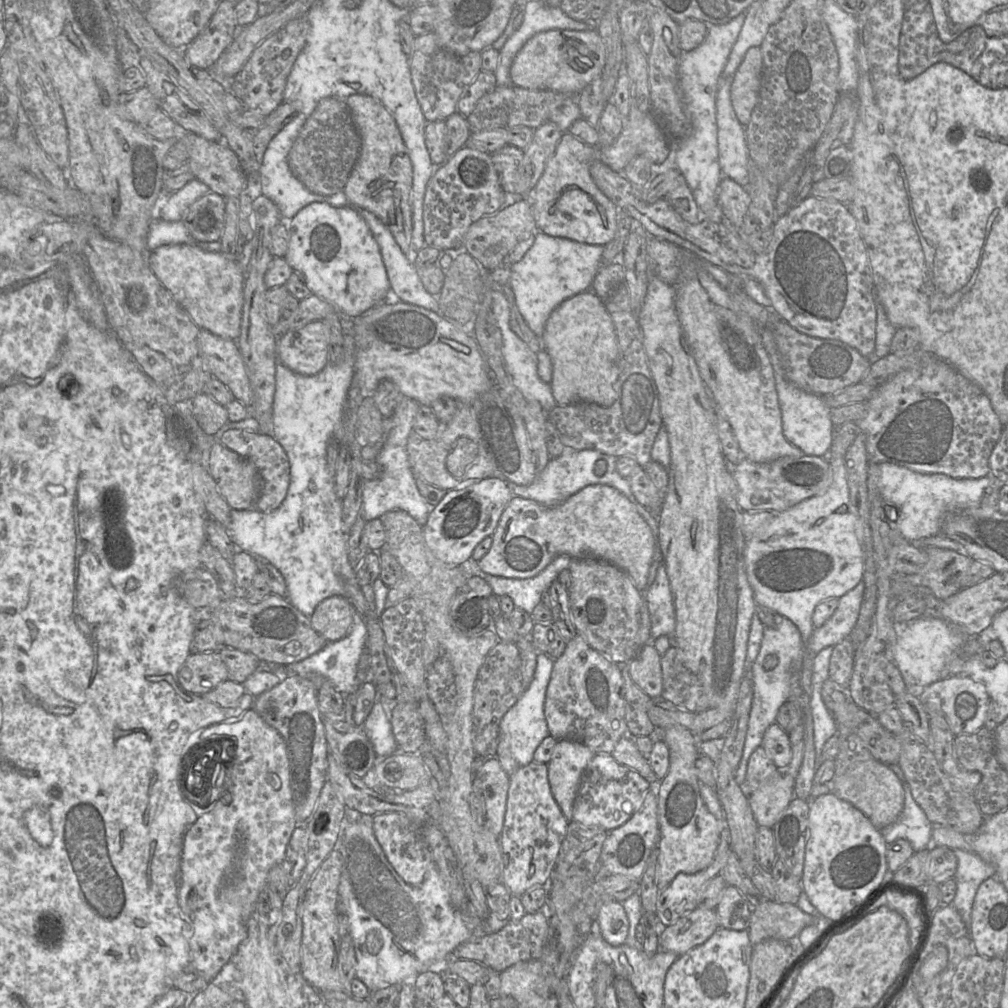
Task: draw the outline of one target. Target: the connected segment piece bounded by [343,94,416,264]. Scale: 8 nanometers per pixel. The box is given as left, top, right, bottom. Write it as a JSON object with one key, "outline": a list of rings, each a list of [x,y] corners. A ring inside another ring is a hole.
{"outline":[[[352,94],[346,99],[346,104],[361,137],[361,150],[343,192],[351,204],[372,212],[387,227],[414,264],[416,251],[410,248],[413,169],[399,129],[391,113],[369,95]]]}

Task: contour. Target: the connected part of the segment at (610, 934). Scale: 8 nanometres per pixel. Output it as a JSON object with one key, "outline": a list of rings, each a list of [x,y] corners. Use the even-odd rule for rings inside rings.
{"outline":[[[617,901],[604,903],[597,911],[595,928],[608,944],[623,945],[628,934],[629,921],[622,903]]]}

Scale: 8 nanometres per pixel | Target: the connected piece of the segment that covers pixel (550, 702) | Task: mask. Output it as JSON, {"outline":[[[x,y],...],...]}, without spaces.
{"outline":[[[579,634],[566,643],[563,654],[554,660],[551,679],[546,691],[544,716],[550,736],[556,740],[577,741],[595,754],[611,754],[618,741],[628,735],[620,667],[621,665],[613,663],[603,654],[593,650]]]}

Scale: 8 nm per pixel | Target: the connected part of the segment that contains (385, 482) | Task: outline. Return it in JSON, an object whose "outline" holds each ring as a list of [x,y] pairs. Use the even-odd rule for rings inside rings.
{"outline":[[[402,396],[390,417],[393,421],[393,428],[375,459],[375,462],[381,468],[381,474],[376,479],[363,481],[362,483],[360,515],[365,521],[375,518],[380,519],[386,512],[392,510],[405,511],[422,527],[428,519],[432,509],[425,503],[418,491],[407,454],[407,441],[412,433],[412,425],[418,408],[419,404],[417,402]]]}

